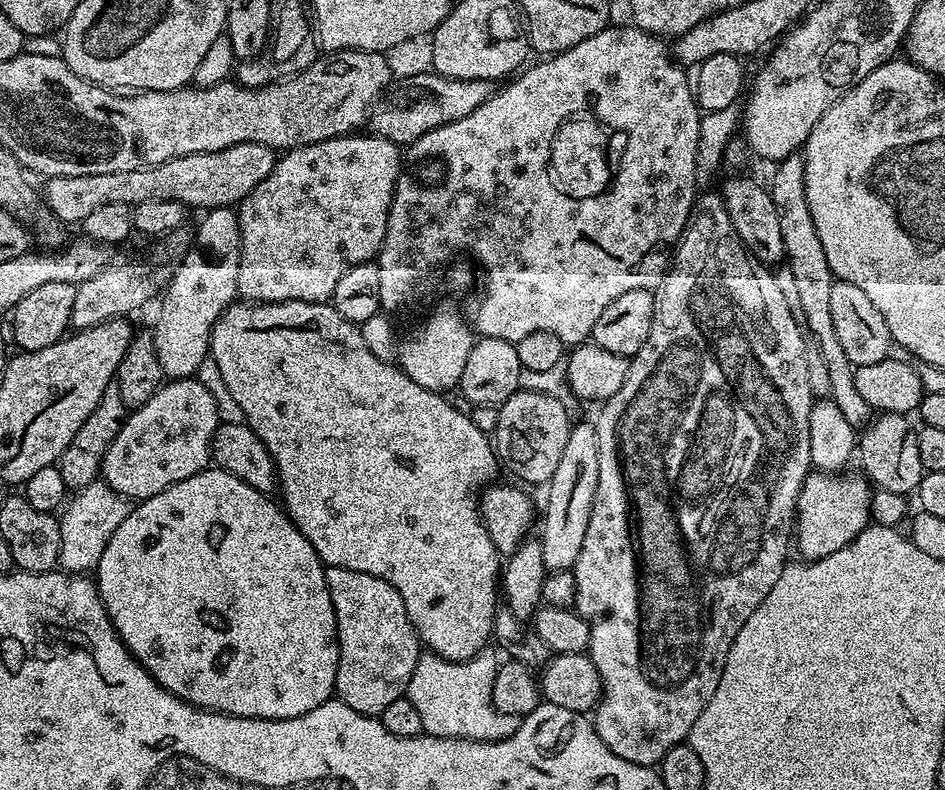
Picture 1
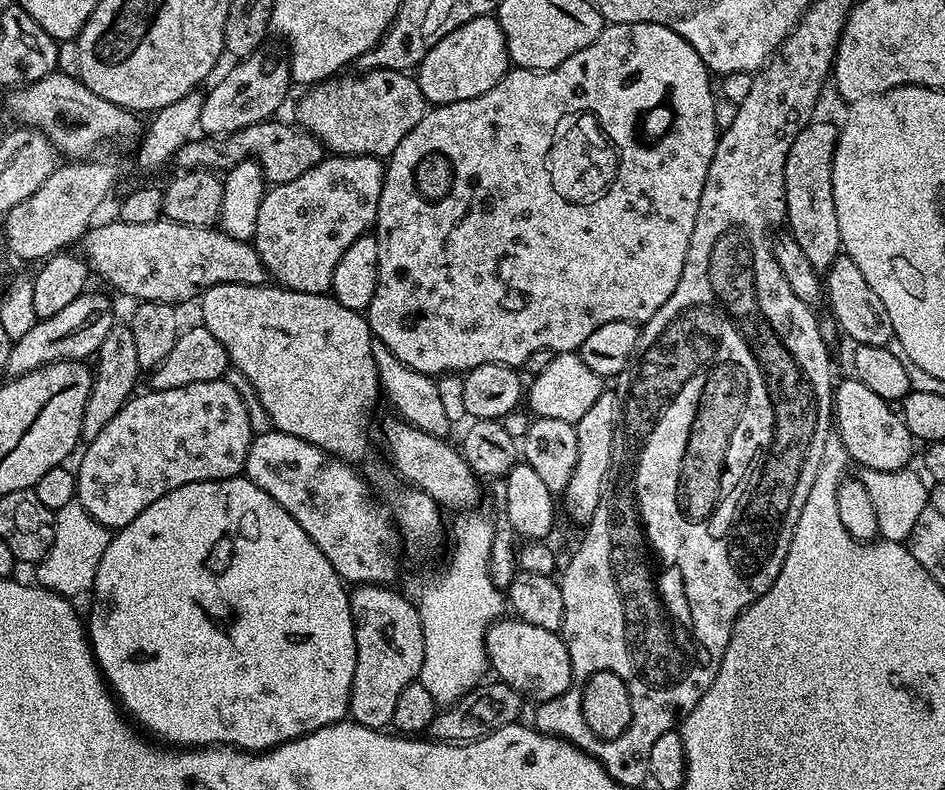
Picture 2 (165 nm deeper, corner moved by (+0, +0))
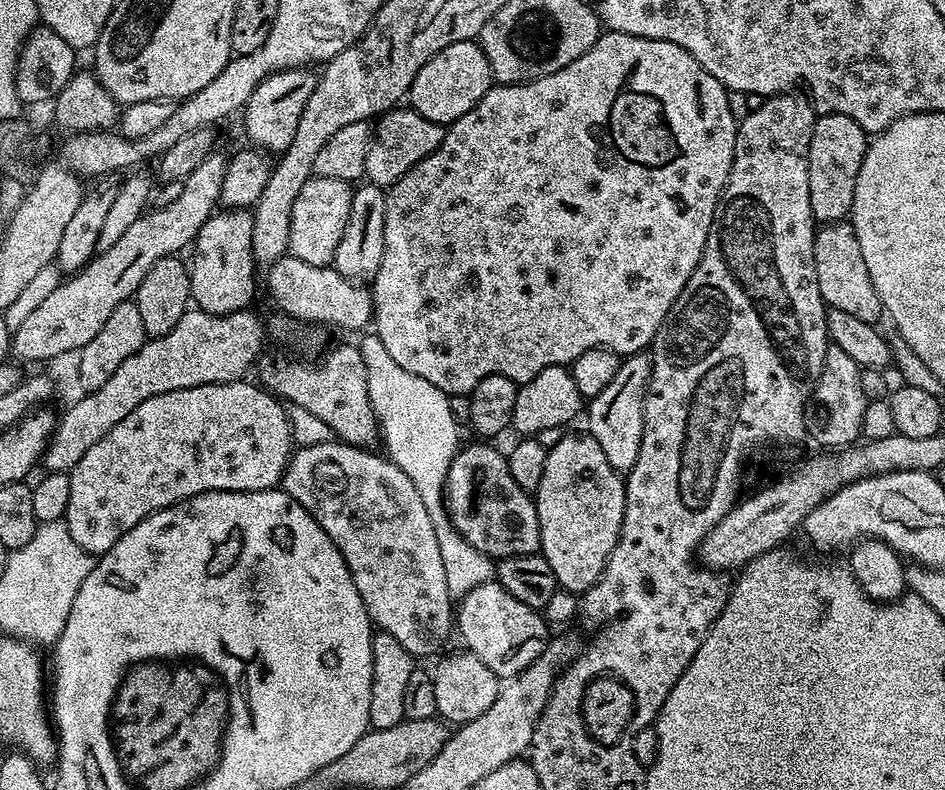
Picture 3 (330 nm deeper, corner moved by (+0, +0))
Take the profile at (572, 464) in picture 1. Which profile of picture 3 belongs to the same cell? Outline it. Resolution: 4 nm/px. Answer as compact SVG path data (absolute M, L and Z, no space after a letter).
M637 354L621 359L618 374L614 374L614 379L606 385L606 390L602 390L602 394L591 397L589 406L586 408L586 416L588 412L588 428L587 431L598 442L598 446L602 446L602 454L606 454L606 462L610 462L610 466L615 472L627 474L634 466L634 462L638 462L638 446L642 446L642 430L644 429L644 391L648 389L648 379L652 373L652 361L647 355Z

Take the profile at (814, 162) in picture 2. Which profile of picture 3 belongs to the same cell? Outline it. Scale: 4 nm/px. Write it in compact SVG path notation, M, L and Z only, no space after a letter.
M829 112L817 115L810 138L808 177L810 178L810 210L817 225L838 224L849 219L854 202L854 186L858 182L858 170L866 154L870 140L846 114Z

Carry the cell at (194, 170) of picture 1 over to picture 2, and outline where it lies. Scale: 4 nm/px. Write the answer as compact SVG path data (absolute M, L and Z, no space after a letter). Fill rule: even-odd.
M280 118L264 120L254 126L246 126L229 136L204 136L193 138L177 150L174 164L180 170L195 170L207 168L209 170L227 170L243 160L258 158L264 169L264 179L269 185L294 182L294 178L306 174L318 162L322 162L326 149L320 139L313 132L307 132L295 123L283 124ZM200 139L200 140L199 140ZM221 168L221 169L220 169Z

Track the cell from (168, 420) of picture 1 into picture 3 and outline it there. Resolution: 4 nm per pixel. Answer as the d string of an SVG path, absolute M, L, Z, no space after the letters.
M243 379L229 384L203 384L190 386L186 390L170 390L170 394L158 394L154 398L146 398L146 402L130 410L130 414L126 414L126 418L122 418L122 422L118 422L118 426L114 426L110 434L98 438L98 442L94 442L94 446L90 446L90 450L82 454L82 458L72 467L70 473L70 506L66 506L63 521L68 525L74 542L78 542L82 550L91 552L93 557L99 558L110 550L110 546L114 546L114 542L118 542L118 538L122 538L122 534L126 534L126 530L138 526L138 522L142 522L142 518L146 518L151 512L181 504L183 500L189 500L203 492L264 492L268 488L276 488L284 479L288 459L294 451L292 424L284 413L285 405L277 397L261 387L259 383L248 383L247 379Z

